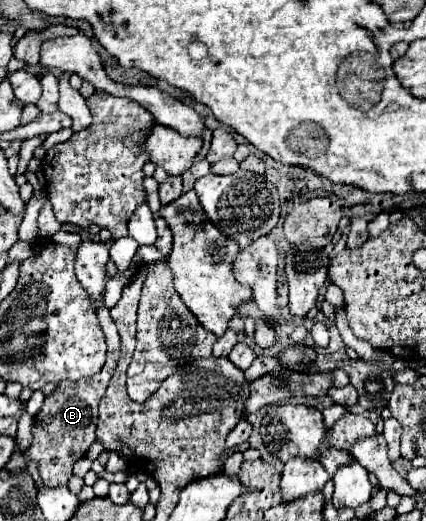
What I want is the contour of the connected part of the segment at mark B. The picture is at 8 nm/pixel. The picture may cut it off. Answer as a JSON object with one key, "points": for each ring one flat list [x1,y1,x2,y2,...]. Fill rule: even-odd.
{"points":[[103,301,97,307,97,317,99,317,99,325,105,333,105,341,107,341,107,361,105,361,103,369,97,375,87,377,83,381,61,381,59,387,45,397,43,407,37,413,33,429,31,429,33,431,31,445,29,445,29,449,25,449,25,457,29,461,37,463,39,477,45,481,47,487,67,485,67,481,73,475,71,473,73,463,79,457,83,457,87,453,89,445,95,441,97,405,105,393,105,387,107,387,107,383,115,371,117,359,119,359,119,333,109,315,109,307]]}

